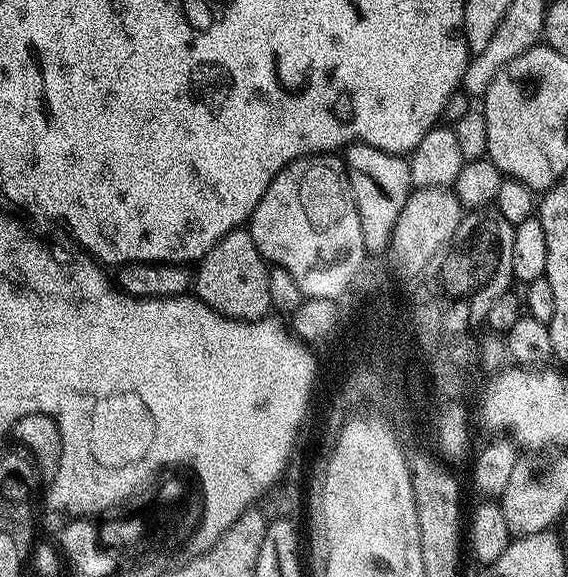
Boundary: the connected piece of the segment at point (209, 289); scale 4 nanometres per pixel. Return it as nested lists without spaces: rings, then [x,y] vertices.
[[[250,230],[230,231],[207,251],[193,271],[193,294],[209,309],[230,319],[261,319],[272,310],[269,301],[269,264],[257,249]]]

